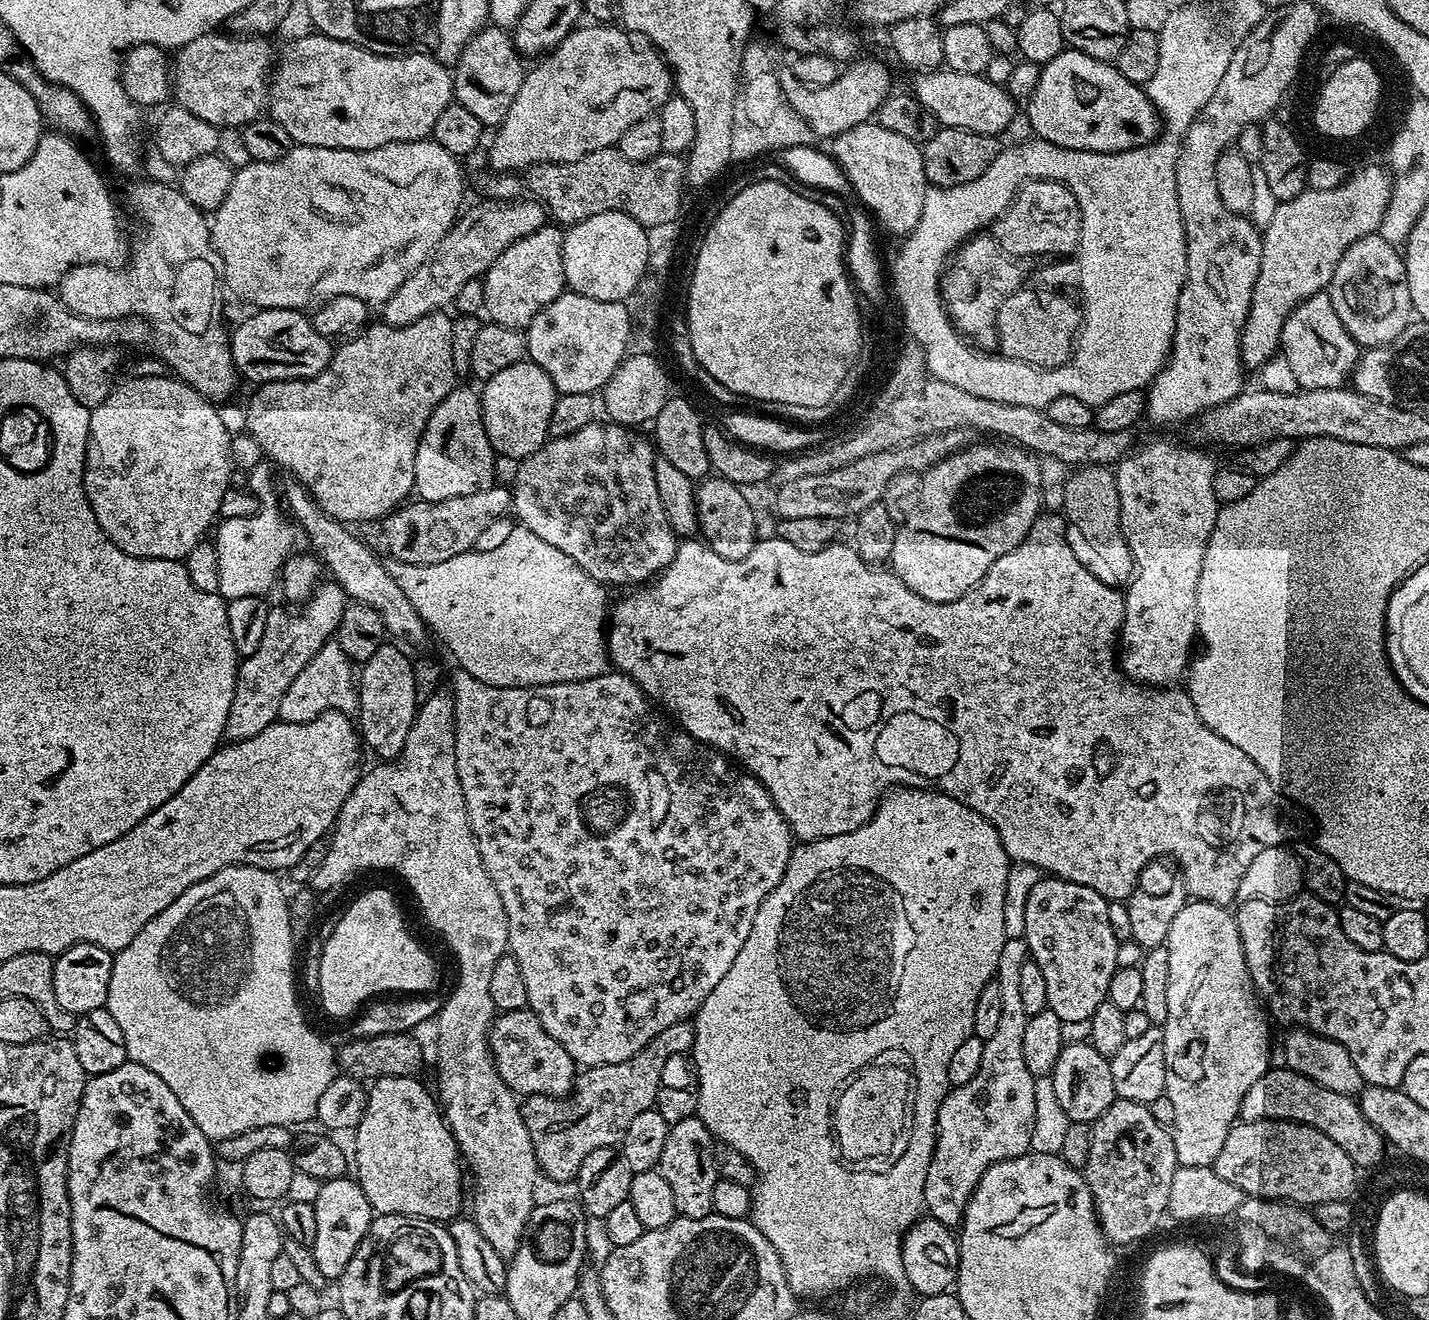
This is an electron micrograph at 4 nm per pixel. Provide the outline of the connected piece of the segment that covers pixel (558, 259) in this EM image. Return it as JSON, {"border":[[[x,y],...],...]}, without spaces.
{"border":[[[545,226],[534,230],[534,234],[526,234],[526,238],[518,238],[504,253],[497,258],[494,266],[482,277],[484,284],[484,308],[488,311],[487,319],[493,324],[501,324],[507,328],[527,329],[529,322],[550,302],[554,302],[566,291],[563,272],[563,242],[565,229],[560,226]]]}

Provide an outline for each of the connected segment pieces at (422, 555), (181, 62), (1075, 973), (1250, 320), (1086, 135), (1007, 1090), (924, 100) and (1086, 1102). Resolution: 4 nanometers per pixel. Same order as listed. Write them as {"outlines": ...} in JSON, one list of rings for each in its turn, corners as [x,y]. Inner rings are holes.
{"outlines":[[[[495,484],[484,491],[443,499],[440,503],[421,500],[405,503],[383,517],[380,526],[392,560],[410,565],[434,565],[471,551],[486,526],[494,519],[509,515],[511,510],[511,489]]],[[[213,30],[194,38],[194,42],[183,44],[174,56],[174,100],[179,107],[198,114],[215,128],[239,128],[251,120],[261,119],[270,100],[270,73],[274,68],[274,52],[263,36],[233,36]]],[[[1040,878],[1024,900],[1024,940],[1028,943],[1027,955],[1046,977],[1047,1008],[1053,1011],[1060,1024],[1090,1019],[1094,1010],[1109,999],[1112,979],[1118,974],[1116,959],[1121,945],[1112,929],[1113,905],[1098,890],[1059,878]]],[[[1366,170],[1364,174],[1354,176],[1334,189],[1304,189],[1295,198],[1296,205],[1306,204],[1305,210],[1310,210],[1310,216],[1306,216],[1306,220],[1310,218],[1310,232],[1303,234],[1297,233],[1298,228],[1295,228],[1290,219],[1294,205],[1290,202],[1277,205],[1274,217],[1262,232],[1260,270],[1240,338],[1242,363],[1245,367],[1259,369],[1272,356],[1277,355],[1285,319],[1302,301],[1329,285],[1339,260],[1349,246],[1356,240],[1379,231],[1391,192],[1388,180],[1378,170]],[[1314,234],[1318,236],[1318,244],[1305,242],[1308,236],[1312,238]]],[[[1065,50],[1039,69],[1040,77],[1028,104],[1028,120],[1036,131],[1033,133],[1046,142],[1078,151],[1125,152],[1152,143],[1161,135],[1162,121],[1148,99],[1147,91],[1141,85],[1129,82],[1111,63],[1103,64],[1094,57],[1086,52]]],[[[997,971],[995,980],[1000,983],[1002,992],[1002,1014],[999,1015],[998,1030],[989,1040],[984,1041],[982,1066],[978,1074],[962,1086],[952,1088],[944,1096],[936,1119],[936,1145],[930,1158],[930,1170],[926,1170],[924,1187],[924,1207],[933,1220],[942,1226],[959,1229],[964,1219],[964,1211],[982,1178],[989,1175],[1003,1160],[1018,1158],[1030,1151],[1031,1134],[1034,1133],[1035,1120],[1035,1082],[1037,1077],[1027,1069],[1023,1057],[1023,1039],[1029,1019],[1026,1006],[1022,1006],[1022,993],[1018,990],[1018,971]]],[[[937,70],[935,72],[922,72],[915,77],[916,90],[914,97],[936,119],[937,125],[943,127],[956,127],[978,134],[997,136],[1001,135],[996,116],[1004,112],[1008,120],[1016,116],[1016,104],[1007,91],[1007,87],[990,82],[987,75],[958,74],[951,70]]],[[[1088,1041],[1065,1043],[1055,1053],[1051,1078],[1054,1084],[1055,1097],[1062,1106],[1066,1118],[1074,1124],[1092,1125],[1112,1103],[1118,1099],[1114,1090],[1114,1070],[1109,1057],[1098,1054]]]]}

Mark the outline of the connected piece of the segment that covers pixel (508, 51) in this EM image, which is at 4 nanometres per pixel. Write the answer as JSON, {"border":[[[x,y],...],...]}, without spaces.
{"border":[[[503,27],[481,28],[454,62],[455,103],[470,110],[485,126],[498,126],[506,118],[506,110],[510,110],[510,102],[514,102],[514,94],[518,94],[518,86],[524,81],[526,68],[520,63],[522,57]]]}

